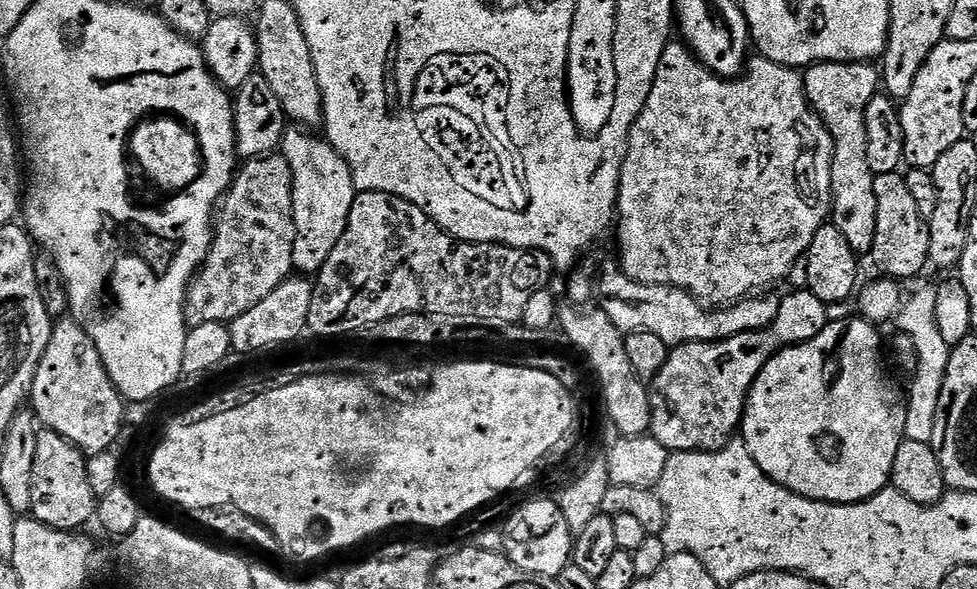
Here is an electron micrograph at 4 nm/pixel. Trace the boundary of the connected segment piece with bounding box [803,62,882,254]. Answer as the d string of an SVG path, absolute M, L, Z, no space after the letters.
M826 62L813 64L803 73L804 89L812 108L822 118L826 130L830 130L834 146L834 162L832 163L832 214L831 223L836 225L842 234L846 234L846 242L857 254L871 253L874 246L874 234L878 222L878 201L874 199L874 176L870 170L870 162L866 162L866 106L870 106L870 98L878 94L882 84L882 76L877 65L872 62L843 64L842 62Z

